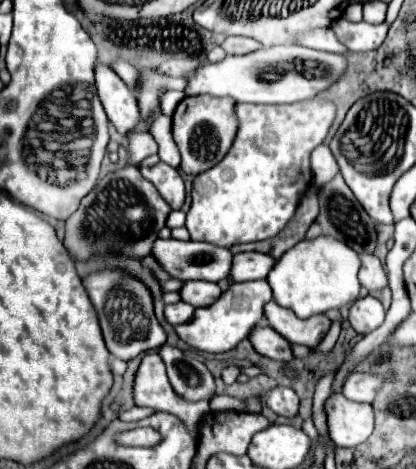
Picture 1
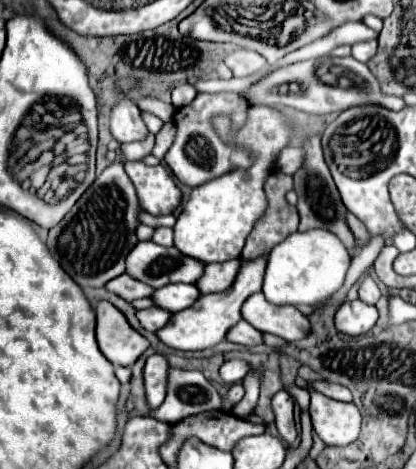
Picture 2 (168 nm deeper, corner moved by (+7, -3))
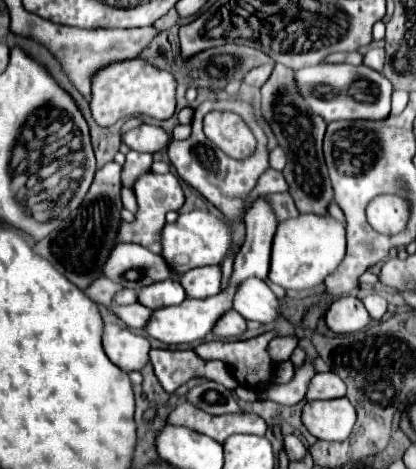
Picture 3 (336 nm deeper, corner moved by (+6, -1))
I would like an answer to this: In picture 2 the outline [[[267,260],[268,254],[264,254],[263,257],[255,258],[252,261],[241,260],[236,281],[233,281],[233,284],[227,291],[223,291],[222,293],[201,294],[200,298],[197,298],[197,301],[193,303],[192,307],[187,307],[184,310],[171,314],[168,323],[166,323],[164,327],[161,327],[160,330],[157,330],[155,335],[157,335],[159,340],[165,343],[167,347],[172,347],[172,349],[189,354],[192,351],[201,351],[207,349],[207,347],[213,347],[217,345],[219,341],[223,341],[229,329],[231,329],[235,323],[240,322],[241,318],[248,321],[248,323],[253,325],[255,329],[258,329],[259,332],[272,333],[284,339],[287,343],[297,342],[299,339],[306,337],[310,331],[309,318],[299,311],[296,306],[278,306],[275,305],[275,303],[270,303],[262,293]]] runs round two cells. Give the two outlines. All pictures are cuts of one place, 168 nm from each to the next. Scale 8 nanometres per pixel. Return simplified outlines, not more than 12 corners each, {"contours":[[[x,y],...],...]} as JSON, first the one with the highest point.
{"contours":[[[268,254],[241,260],[227,291],[201,294],[155,335],[189,354],[223,341],[262,292]],[[262,292],[241,306],[259,332],[297,342],[310,331],[296,306],[270,303]]]}

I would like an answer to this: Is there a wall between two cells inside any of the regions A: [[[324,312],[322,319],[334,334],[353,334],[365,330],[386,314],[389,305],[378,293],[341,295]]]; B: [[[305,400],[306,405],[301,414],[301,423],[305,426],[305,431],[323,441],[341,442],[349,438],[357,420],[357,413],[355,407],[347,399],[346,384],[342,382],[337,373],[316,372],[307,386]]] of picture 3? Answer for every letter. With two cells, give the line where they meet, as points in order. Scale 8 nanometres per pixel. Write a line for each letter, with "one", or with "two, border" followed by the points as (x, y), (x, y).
A: two, border (361, 297), (363, 306), (374, 321)
B: two, border (346, 396), (315, 399), (306, 402)

